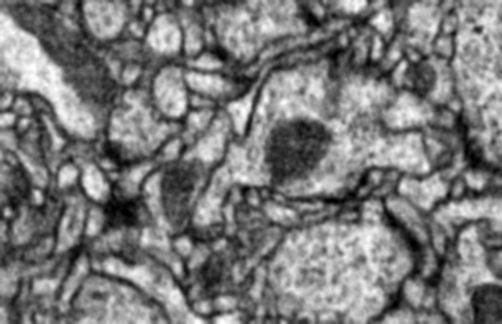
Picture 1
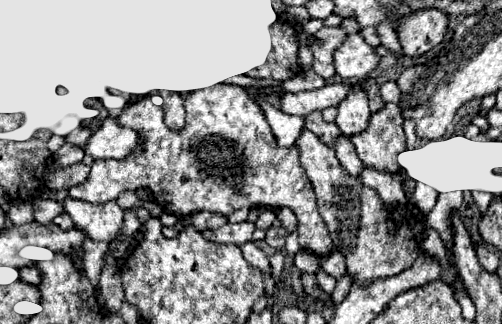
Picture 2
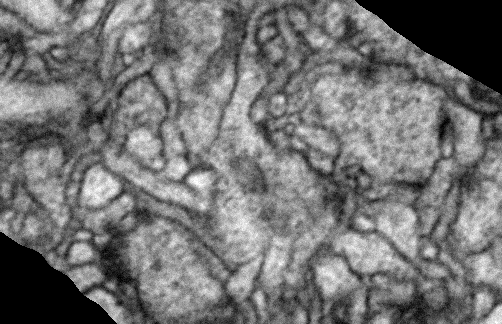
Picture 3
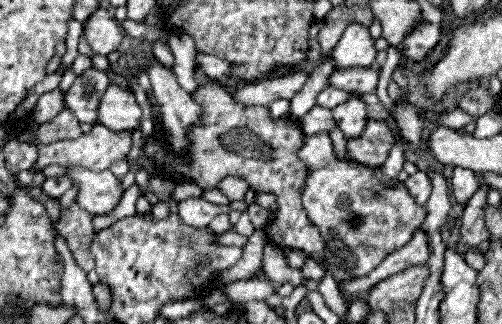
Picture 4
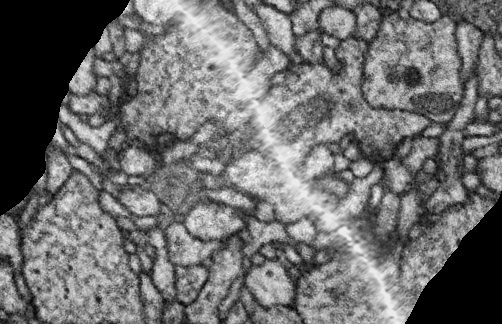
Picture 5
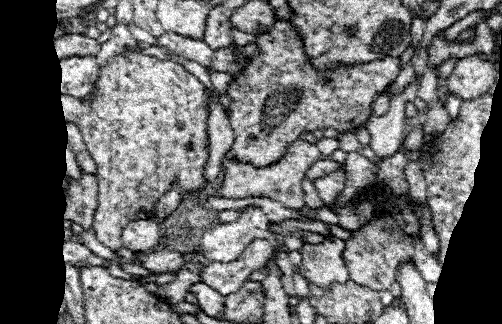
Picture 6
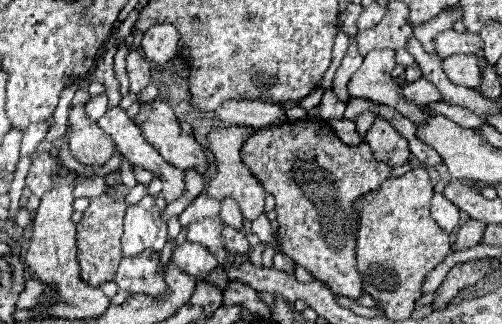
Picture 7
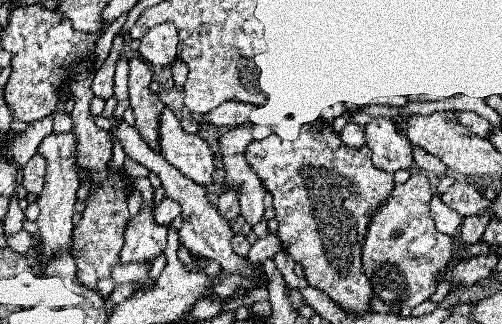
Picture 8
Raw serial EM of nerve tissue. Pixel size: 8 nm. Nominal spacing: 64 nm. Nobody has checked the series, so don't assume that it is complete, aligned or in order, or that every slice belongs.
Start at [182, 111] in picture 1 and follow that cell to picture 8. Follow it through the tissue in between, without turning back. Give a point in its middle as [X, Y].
[391, 153]

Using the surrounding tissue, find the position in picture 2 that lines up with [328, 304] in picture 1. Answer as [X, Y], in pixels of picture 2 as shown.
[209, 321]

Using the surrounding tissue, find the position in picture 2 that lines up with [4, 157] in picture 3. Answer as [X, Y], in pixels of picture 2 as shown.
[465, 15]

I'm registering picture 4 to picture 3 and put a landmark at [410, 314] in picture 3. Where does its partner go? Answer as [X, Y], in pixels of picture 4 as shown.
[28, 123]

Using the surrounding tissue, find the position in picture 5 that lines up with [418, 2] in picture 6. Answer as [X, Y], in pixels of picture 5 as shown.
[480, 91]

